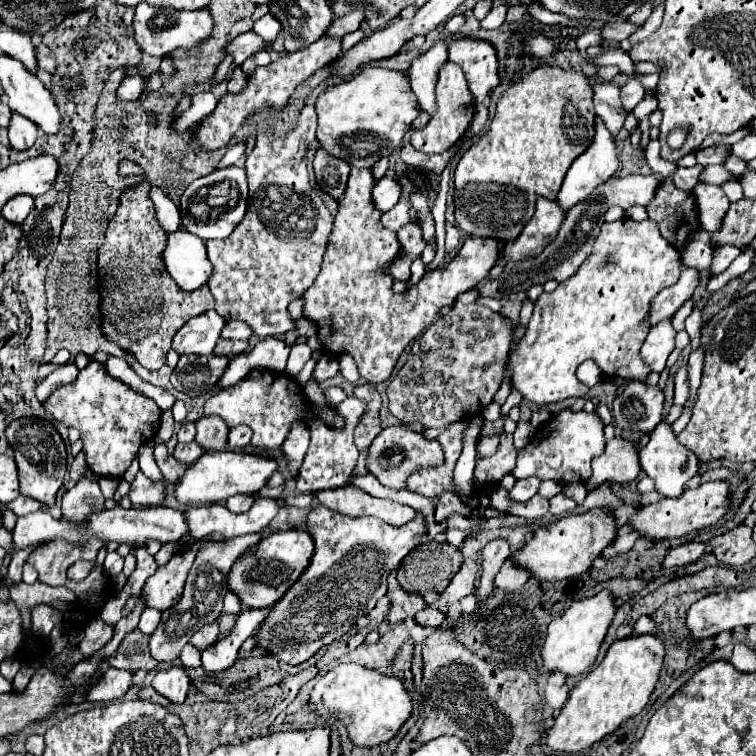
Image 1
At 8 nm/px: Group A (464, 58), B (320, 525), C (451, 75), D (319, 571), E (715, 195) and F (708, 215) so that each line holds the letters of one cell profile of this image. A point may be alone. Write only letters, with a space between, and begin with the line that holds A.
A
B D
C
E F

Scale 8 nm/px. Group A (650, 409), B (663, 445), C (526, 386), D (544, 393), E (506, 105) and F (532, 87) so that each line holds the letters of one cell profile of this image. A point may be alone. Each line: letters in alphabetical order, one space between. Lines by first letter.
A
B
C D
E F

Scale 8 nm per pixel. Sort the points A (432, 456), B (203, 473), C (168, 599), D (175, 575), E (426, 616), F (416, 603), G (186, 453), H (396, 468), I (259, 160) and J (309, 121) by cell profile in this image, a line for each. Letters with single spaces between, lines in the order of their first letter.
A H
B
C D
E
F
G
I J

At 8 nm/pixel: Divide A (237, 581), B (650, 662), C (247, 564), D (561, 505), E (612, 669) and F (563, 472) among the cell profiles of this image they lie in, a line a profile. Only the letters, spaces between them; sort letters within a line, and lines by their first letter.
A C
B E
D
F

